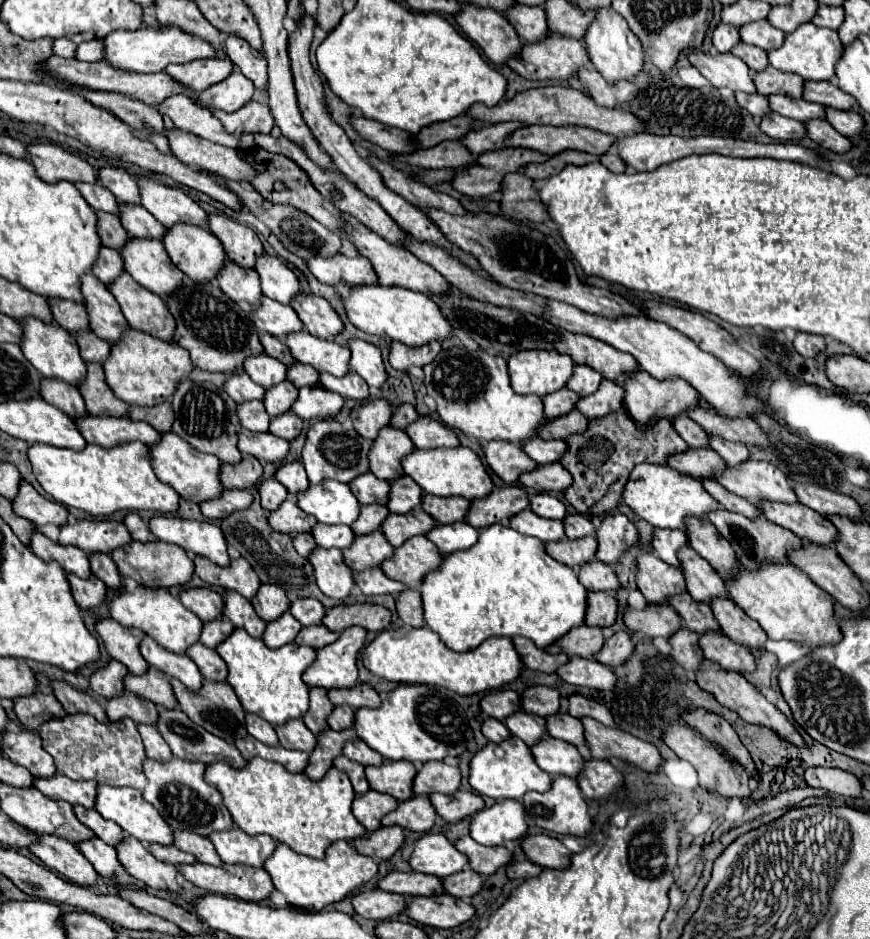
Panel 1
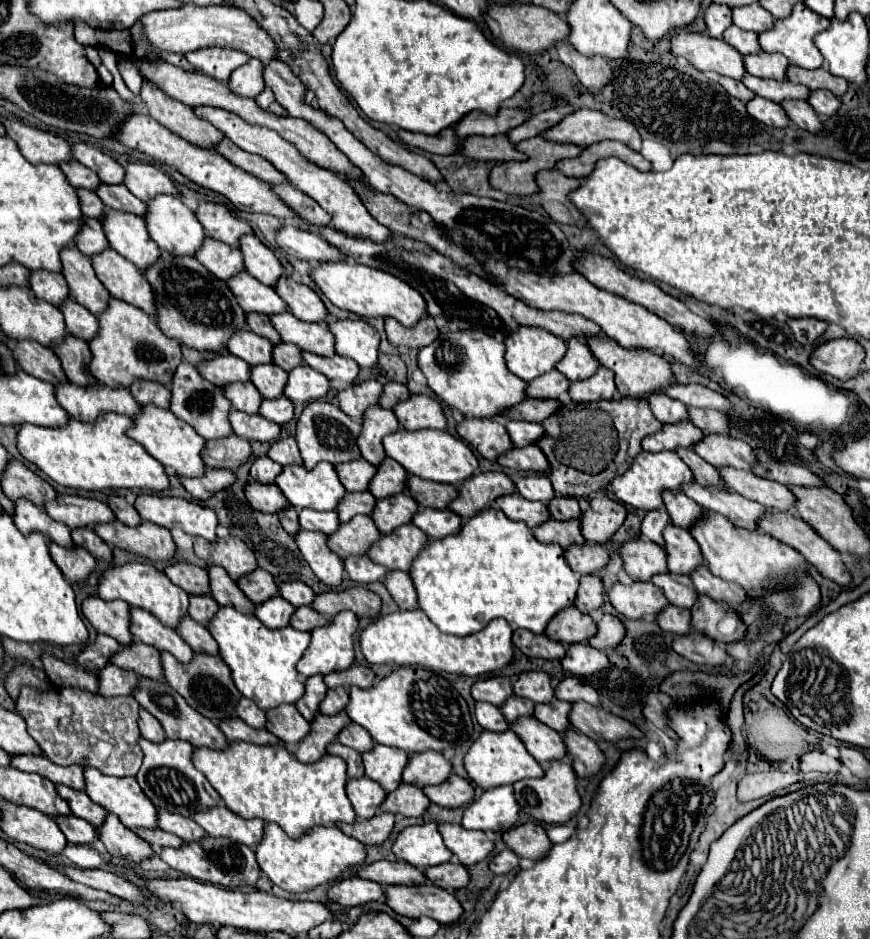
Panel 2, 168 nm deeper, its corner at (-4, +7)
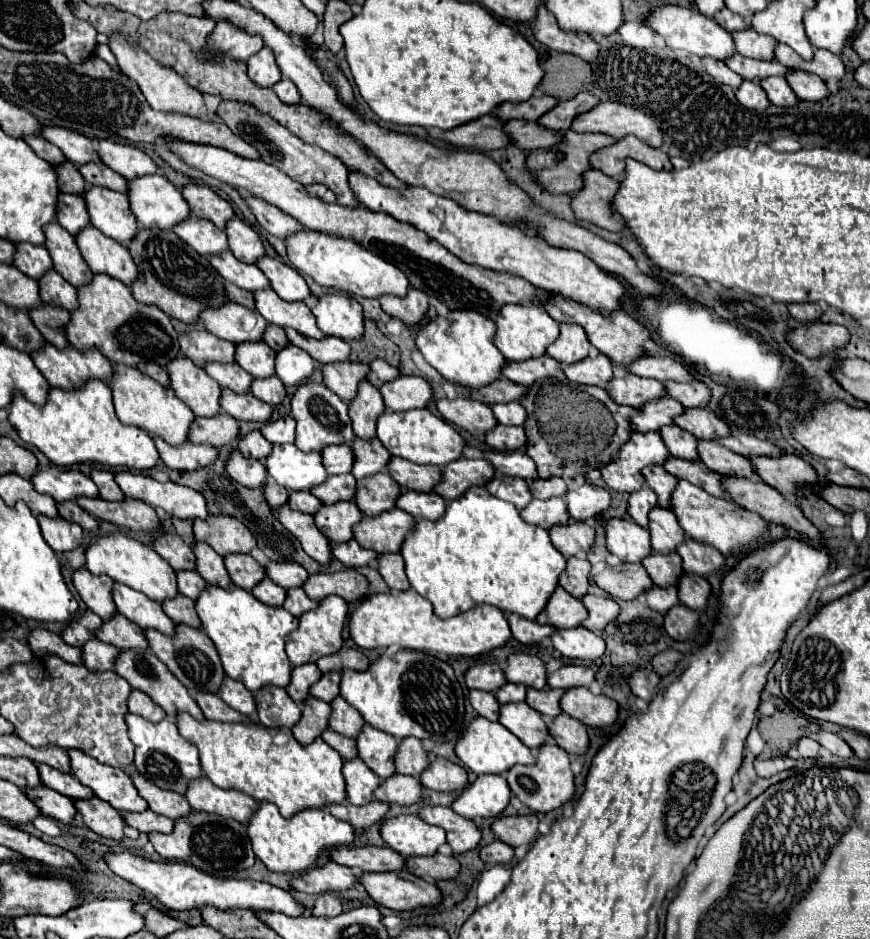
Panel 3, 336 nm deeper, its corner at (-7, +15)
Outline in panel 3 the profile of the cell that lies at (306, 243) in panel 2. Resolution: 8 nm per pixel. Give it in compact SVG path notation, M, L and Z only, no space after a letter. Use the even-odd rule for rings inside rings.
M246 195L242 197L248 205L248 209L254 213L256 221L270 233L270 235L276 235L280 239L288 237L290 233L296 233L302 225L290 217L288 213L284 213L282 209L278 209L276 205L270 205L266 203L264 199L260 197L254 197L254 195Z

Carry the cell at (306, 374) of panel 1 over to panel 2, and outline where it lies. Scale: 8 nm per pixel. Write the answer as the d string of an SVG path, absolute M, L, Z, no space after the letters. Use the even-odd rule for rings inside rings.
M279 343L273 347L273 363L279 365L281 369L285 371L291 371L299 365L305 365L303 361L303 351L295 345L289 345L289 343Z

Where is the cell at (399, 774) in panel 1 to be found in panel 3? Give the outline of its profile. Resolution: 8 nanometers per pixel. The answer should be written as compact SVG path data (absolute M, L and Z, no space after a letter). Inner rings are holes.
M364 725L362 731L356 737L356 747L358 747L358 757L380 777L380 779L388 779L390 775L394 775L394 749L396 749L398 741L372 727L372 725Z

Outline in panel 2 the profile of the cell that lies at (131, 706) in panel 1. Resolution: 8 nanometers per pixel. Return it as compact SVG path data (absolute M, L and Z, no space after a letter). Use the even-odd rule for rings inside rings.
M113 663L99 673L99 693L103 697L121 697L121 695L133 695L139 687L139 675L119 669Z

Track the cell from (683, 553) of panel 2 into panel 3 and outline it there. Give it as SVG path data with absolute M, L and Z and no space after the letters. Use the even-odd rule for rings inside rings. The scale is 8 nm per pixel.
M660 505L648 513L648 529L652 535L652 549L660 553L674 551L686 539L686 533L682 533L674 513Z

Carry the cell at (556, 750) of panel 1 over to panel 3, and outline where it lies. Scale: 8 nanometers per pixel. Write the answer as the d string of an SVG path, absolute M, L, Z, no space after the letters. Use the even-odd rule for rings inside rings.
M510 703L510 705L500 705L500 719L498 719L510 733L514 733L526 747L538 749L538 745L544 743L548 737L546 733L546 723L542 715L530 705L522 703Z

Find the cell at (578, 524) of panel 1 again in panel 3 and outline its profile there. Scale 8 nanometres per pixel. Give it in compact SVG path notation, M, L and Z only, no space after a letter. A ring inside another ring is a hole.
M560 477L550 479L532 479L528 481L528 487L536 499L548 499L548 497L566 497L566 483Z

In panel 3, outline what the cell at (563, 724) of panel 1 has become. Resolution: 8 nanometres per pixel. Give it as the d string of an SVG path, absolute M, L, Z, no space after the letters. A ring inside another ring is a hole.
M546 687L546 689L528 689L526 693L526 703L540 711L544 717L552 719L552 717L558 717L562 713L560 709L560 697L564 695L564 689L552 689L552 687Z

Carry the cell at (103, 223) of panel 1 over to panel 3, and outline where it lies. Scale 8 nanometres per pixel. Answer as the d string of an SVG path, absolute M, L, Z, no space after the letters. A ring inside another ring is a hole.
M64 161L60 165L54 167L56 169L56 181L58 181L58 189L64 193L74 193L74 195L82 195L84 193L84 177L80 175L78 167L72 161Z

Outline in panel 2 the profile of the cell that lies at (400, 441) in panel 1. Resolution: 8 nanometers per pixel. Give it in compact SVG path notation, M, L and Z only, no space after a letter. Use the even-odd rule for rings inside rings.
M371 407L363 417L363 433L359 435L361 457L371 465L379 465L387 457L383 451L383 437L395 429L399 429L399 421L393 411Z

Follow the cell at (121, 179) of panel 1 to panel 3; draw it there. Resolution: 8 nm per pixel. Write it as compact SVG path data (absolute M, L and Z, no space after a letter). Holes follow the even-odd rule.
M42 125L40 135L46 141L50 141L52 145L56 145L64 153L64 157L70 159L76 165L84 165L84 163L90 163L90 161L100 161L100 157L94 151L92 141L88 137L76 133L76 131L70 131L70 129L64 129L64 127Z

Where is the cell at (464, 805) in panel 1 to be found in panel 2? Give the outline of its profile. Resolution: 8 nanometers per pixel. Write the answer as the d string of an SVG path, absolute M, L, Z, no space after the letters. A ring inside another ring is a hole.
M451 773L451 777L441 783L441 785L431 785L431 787L423 787L423 793L437 805L447 807L447 809L455 809L455 807L465 807L475 799L475 789L473 785Z

